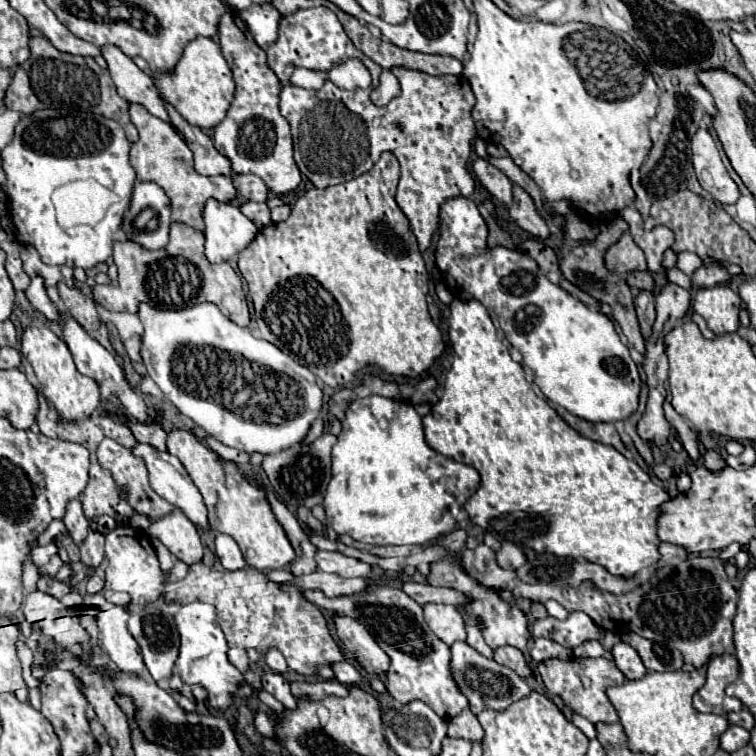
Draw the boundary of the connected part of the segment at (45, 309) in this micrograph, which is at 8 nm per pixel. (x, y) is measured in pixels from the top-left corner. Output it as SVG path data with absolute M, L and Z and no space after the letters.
M35 276L33 280L31 280L31 284L29 284L29 288L27 288L27 298L29 298L29 302L33 304L33 308L39 312L39 314L43 314L49 322L53 322L53 320L57 320L59 318L59 314L57 314L57 308L53 306L53 302L47 298L47 294L45 294L45 286L43 286L43 278L41 276Z

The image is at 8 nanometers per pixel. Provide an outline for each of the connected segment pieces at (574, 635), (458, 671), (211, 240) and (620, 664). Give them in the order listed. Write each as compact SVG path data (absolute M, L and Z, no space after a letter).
M571 612L565 620L555 620L547 616L545 620L533 622L533 636L551 638L567 648L577 648L587 640L597 640L601 628L585 614L585 612Z
M455 642L451 646L449 668L453 672L453 680L455 680L457 688L461 688L461 694L465 694L465 698L469 700L469 708L471 708L473 714L479 714L479 712L483 712L487 708L491 708L495 712L501 712L501 710L509 708L509 704L517 702L517 700L523 700L531 692L525 678L521 678L511 668L501 666L495 660L481 656L467 642Z
M209 200L205 204L205 256L209 262L229 262L233 256L237 256L241 250L247 248L247 244L257 236L257 226L233 204L223 204L217 200Z
M625 642L615 644L613 650L611 650L611 654L613 654L613 658L615 658L617 668L625 674L627 680L639 680L639 678L645 676L647 670L645 670L645 666L641 664L641 658L637 656L637 652L635 652L629 644L625 644Z

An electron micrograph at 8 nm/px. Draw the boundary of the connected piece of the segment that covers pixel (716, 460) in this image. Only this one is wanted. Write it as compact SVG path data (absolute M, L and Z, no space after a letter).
M707 452L707 454L703 456L703 466L705 466L707 470L711 470L711 472L719 472L721 468L727 466L727 462L725 462L717 452Z

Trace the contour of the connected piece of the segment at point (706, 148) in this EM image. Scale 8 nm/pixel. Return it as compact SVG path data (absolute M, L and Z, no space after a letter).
M699 128L691 140L693 168L699 184L713 196L715 202L735 204L739 200L739 188L727 174L715 140L705 128Z

